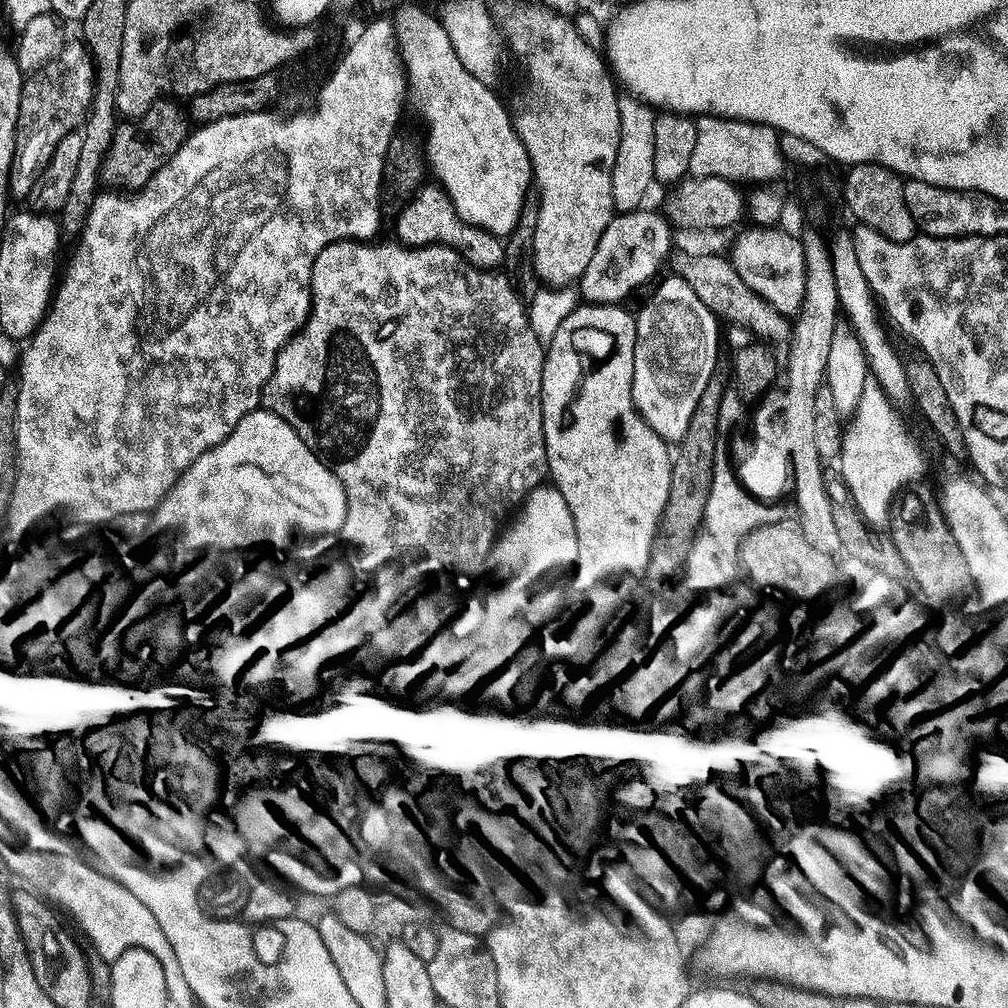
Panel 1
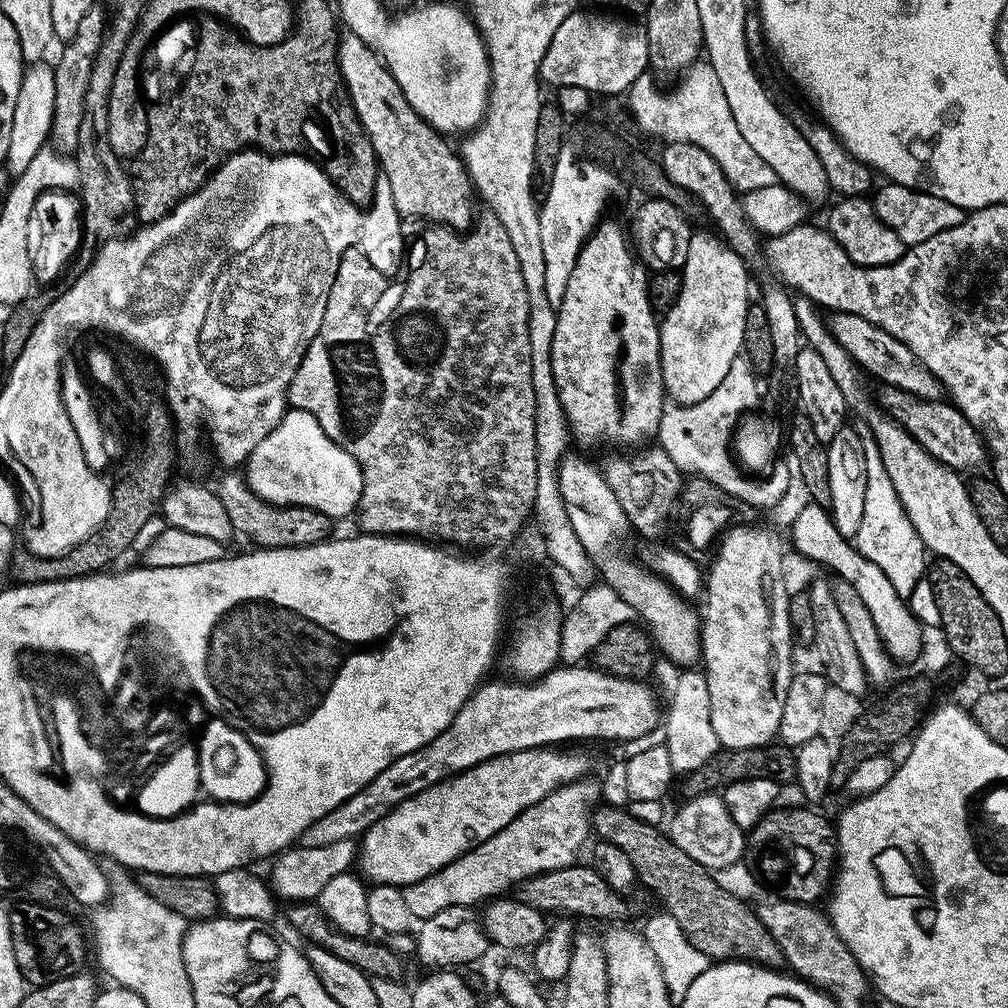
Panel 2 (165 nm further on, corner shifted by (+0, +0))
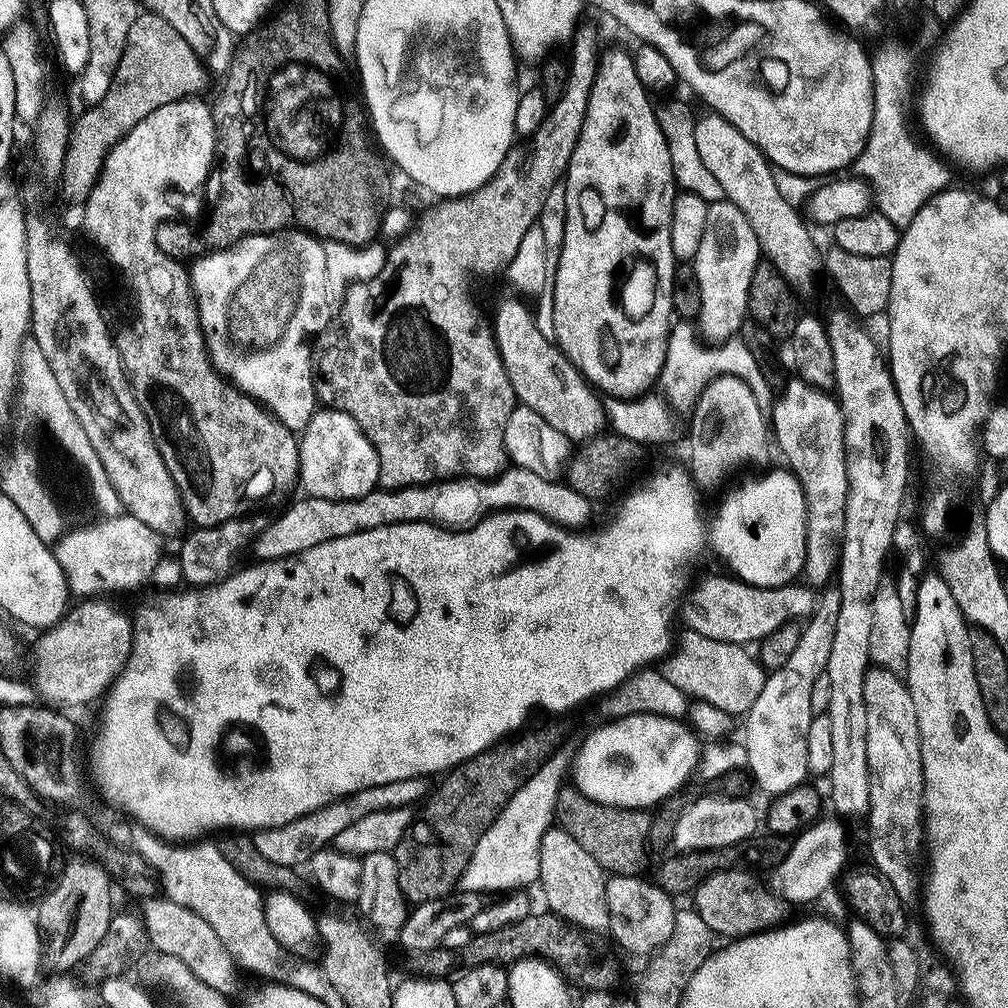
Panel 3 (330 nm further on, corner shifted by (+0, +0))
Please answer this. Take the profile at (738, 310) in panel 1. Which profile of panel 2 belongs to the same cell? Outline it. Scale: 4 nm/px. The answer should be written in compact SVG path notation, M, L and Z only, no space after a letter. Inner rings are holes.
M885 387L882 404L905 430L921 444L938 462L958 473L979 473L979 468L989 467L990 453L984 443L984 437L974 425L960 413L959 408L951 402L928 401L906 390Z

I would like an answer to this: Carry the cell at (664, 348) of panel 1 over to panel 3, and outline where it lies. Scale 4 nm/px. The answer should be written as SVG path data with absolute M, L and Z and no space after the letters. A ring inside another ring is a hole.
M723 202L709 203L706 238L694 261L696 284L700 287L699 331L708 342L725 342L741 335L749 319L750 282L762 262L758 234L754 234L746 214L738 206Z

